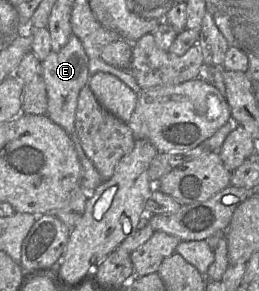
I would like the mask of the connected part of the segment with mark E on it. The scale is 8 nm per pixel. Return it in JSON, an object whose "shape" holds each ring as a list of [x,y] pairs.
{"shape":[[[74,34],[67,44],[59,51],[51,51],[41,61],[42,75],[46,85],[48,108],[46,115],[68,134],[75,133],[75,114],[78,96],[84,86],[88,85],[91,77],[89,72],[89,58],[81,40]]]}

